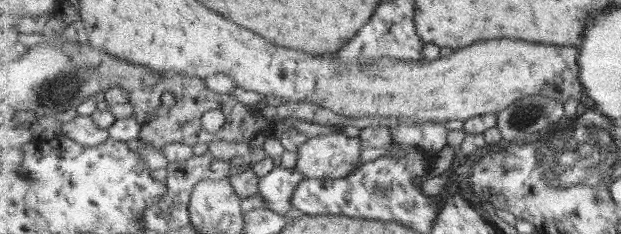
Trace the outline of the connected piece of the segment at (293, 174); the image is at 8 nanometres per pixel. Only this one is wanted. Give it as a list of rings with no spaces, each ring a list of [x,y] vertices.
[[[281,166],[262,176],[259,184],[259,195],[264,199],[265,208],[282,216],[293,217],[292,194],[296,186],[306,178],[296,168],[287,169]]]

